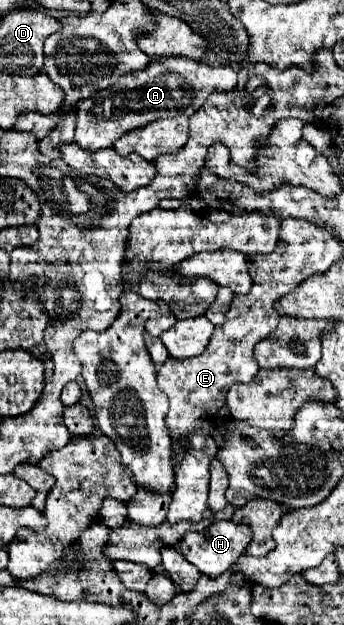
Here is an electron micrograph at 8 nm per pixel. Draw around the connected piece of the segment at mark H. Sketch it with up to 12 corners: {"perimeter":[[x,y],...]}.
{"perimeter":[[214,521],[184,535],[180,551],[198,571],[228,571],[252,539],[248,525]]}

